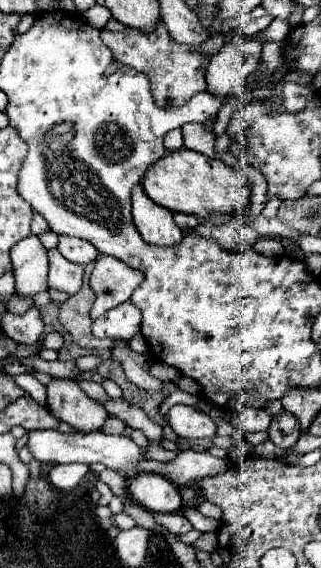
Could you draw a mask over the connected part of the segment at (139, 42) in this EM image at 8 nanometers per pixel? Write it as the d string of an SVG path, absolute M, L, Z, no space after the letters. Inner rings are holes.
M158 18L156 26L150 32L144 30L128 30L128 32L113 32L101 29L101 39L114 52L118 64L132 66L138 72L146 74L150 80L150 92L154 96L156 106L170 110L184 106L194 94L206 90L206 68L210 62L210 54L196 52L192 44L178 44L172 40L166 24Z

